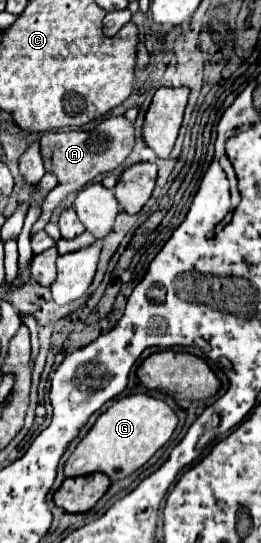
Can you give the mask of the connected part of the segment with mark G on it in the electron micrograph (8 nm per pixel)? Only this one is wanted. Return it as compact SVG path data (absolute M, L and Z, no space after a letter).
M132 394L118 398L106 412L102 412L88 434L78 442L64 464L64 476L86 476L94 472L106 474L112 482L130 476L144 466L152 454L164 446L178 424L172 408L148 394Z

